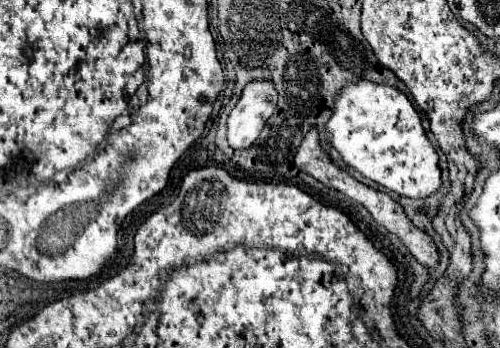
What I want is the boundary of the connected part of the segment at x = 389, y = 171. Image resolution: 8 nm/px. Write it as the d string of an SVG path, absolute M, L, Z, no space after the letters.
M366 80L342 88L336 96L328 132L332 146L348 166L400 196L428 198L442 186L438 154L422 128L420 114L414 110L408 96L394 86Z

